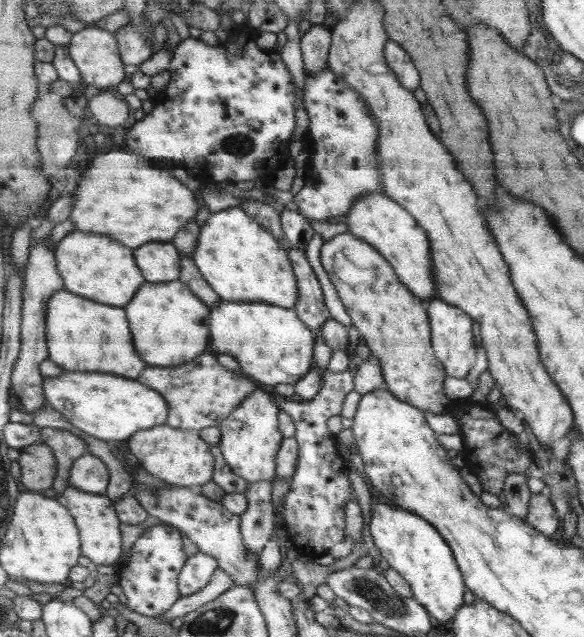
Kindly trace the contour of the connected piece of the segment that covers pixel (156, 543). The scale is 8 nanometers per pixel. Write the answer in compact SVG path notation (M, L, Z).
M161 523L146 529L133 543L129 562L118 571L117 581L127 598L127 608L141 615L158 617L180 599L179 578L187 559L183 553L181 533L174 526Z

